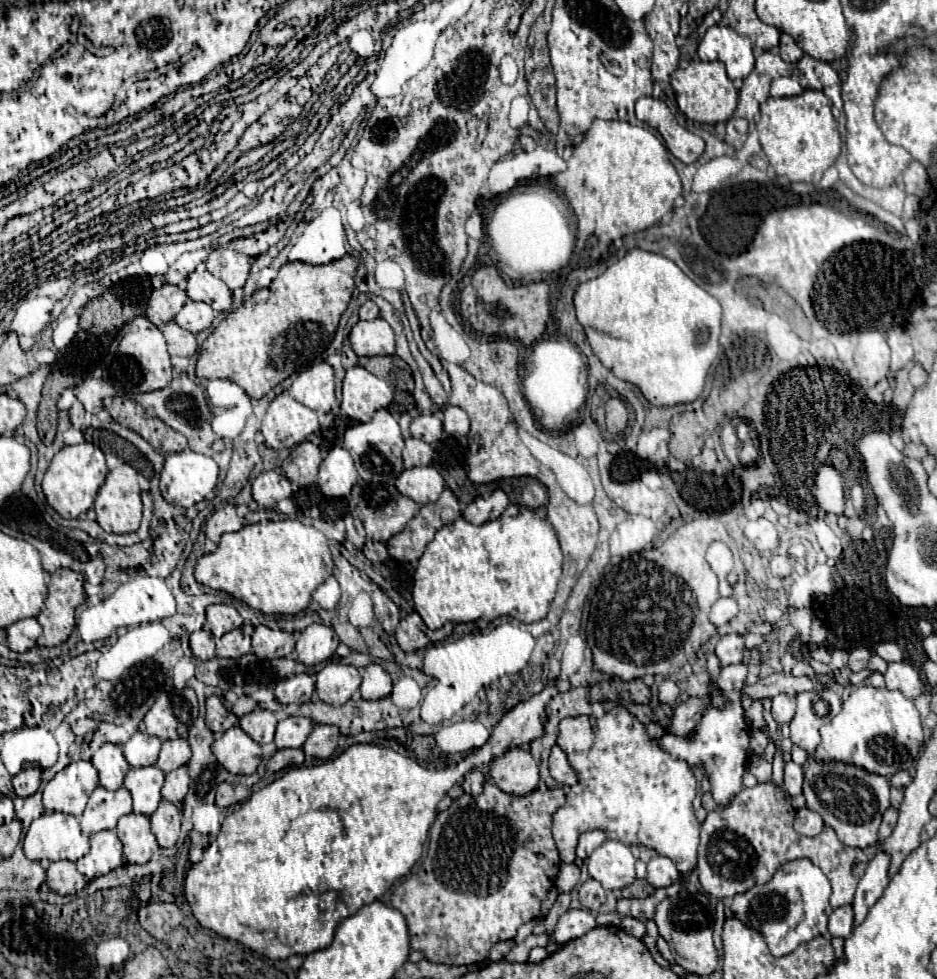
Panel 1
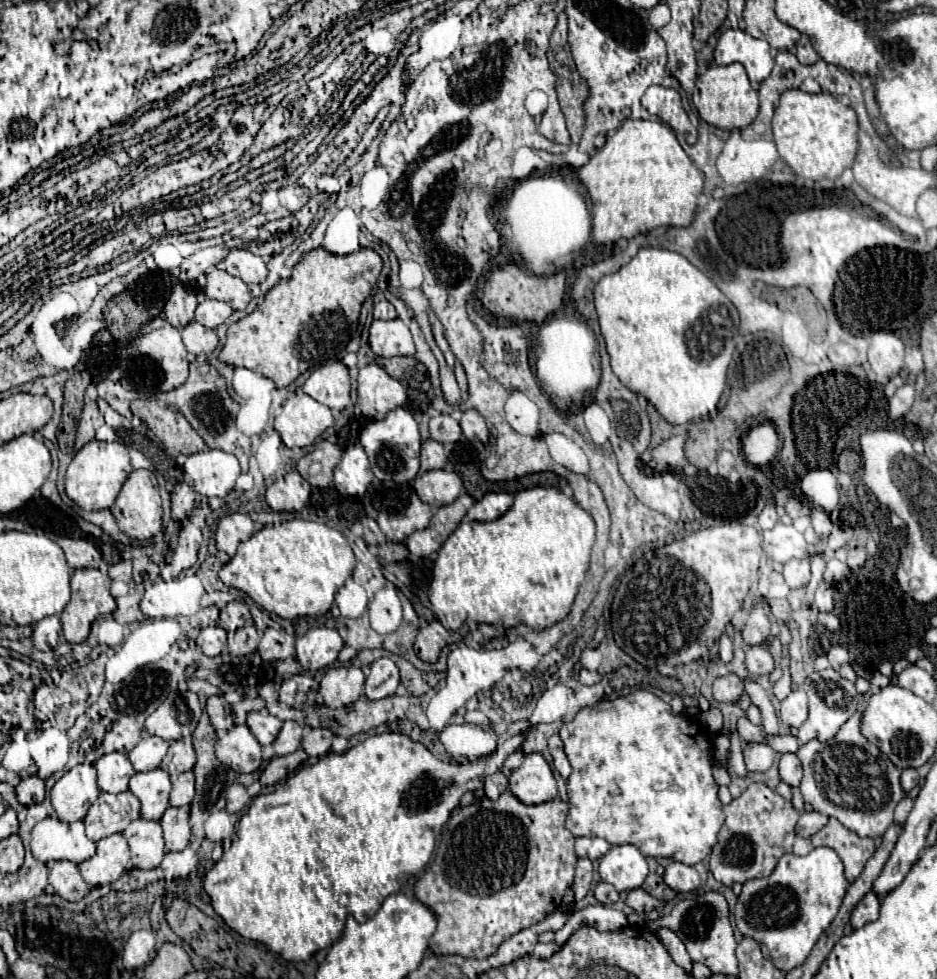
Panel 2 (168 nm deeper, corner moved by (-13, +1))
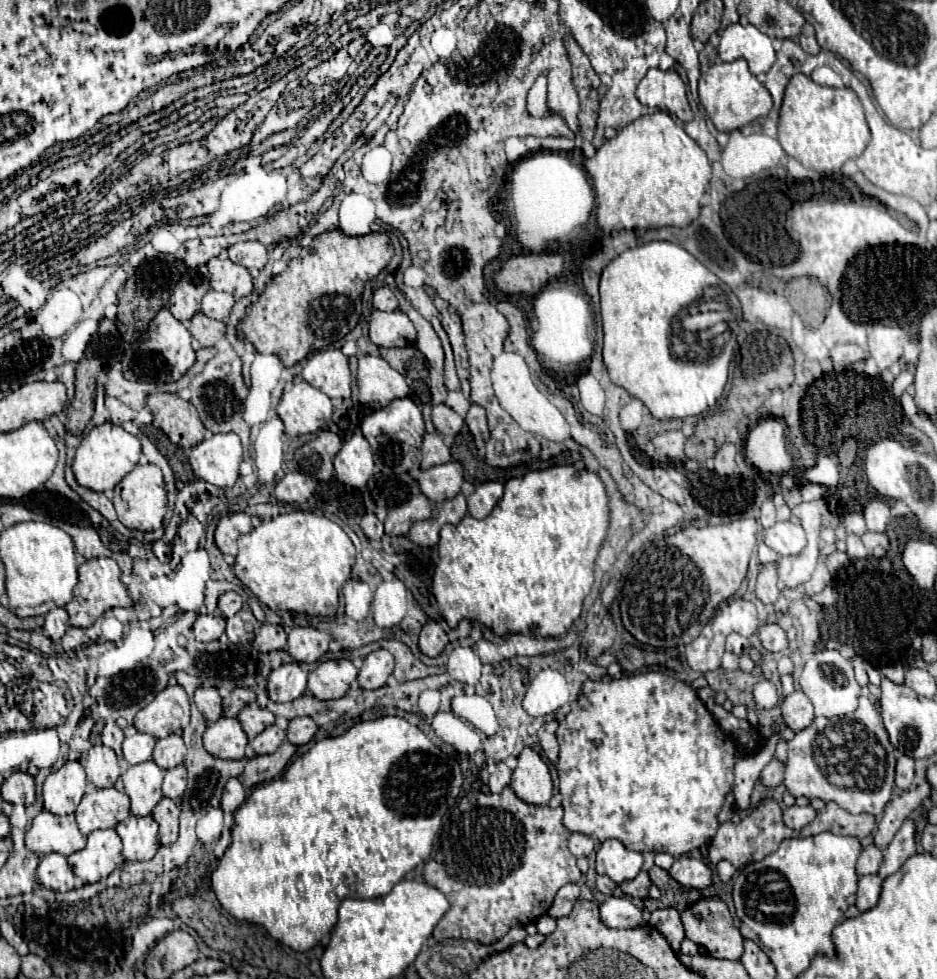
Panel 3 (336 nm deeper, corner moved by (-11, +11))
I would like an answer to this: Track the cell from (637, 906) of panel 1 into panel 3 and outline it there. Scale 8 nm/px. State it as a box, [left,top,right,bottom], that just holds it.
[620,871,650,899]

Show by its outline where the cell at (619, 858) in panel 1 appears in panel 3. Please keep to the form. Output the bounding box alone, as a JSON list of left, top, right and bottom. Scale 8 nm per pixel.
[596,839,642,885]

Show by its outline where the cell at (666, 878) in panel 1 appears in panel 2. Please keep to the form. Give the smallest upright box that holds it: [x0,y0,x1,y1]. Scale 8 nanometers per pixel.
[664,863,700,893]

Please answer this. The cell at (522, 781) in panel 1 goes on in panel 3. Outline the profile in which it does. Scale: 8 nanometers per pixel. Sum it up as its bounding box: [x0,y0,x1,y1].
[510,747,554,805]

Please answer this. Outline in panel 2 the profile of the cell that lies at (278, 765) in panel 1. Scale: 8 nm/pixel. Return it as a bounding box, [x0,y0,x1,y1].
[260,749,308,785]

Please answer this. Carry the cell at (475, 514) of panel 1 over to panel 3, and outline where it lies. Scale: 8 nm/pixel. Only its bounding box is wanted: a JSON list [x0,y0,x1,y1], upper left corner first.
[468,481,504,519]

